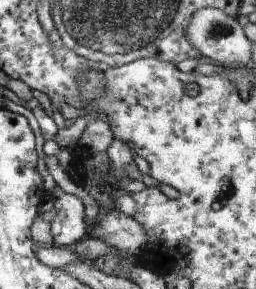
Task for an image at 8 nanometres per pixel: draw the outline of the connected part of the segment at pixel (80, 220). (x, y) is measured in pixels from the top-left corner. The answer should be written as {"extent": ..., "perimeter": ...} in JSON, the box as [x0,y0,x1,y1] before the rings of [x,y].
{"extent":[49,193,88,248],"perimeter":[[[65,193],[62,198],[53,198],[52,201],[56,209],[56,215],[49,223],[53,242],[59,247],[70,248],[88,234],[82,199]]]}

